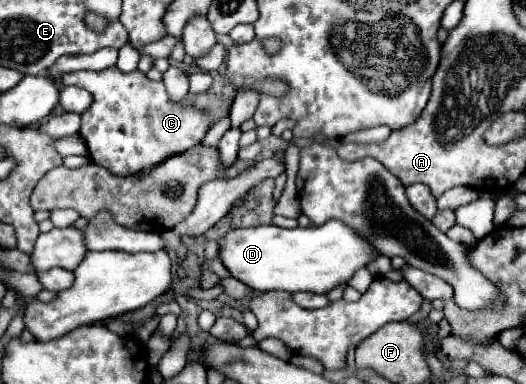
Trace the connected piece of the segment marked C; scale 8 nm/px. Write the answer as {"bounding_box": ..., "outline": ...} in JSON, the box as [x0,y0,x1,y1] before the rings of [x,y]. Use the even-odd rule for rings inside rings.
{"bounding_box":[64,67,230,177],"outline":[[[108,67],[102,71],[74,71],[70,75],[64,75],[64,85],[78,85],[86,89],[92,95],[92,105],[80,113],[82,125],[80,125],[80,137],[86,141],[88,153],[96,165],[106,167],[110,173],[126,177],[132,173],[138,173],[140,169],[146,169],[164,157],[178,155],[194,145],[198,145],[208,127],[212,125],[214,119],[228,115],[230,109],[230,99],[222,95],[212,95],[212,93],[200,93],[200,95],[188,95],[180,103],[170,103],[164,83],[160,81],[150,81],[144,73],[132,71],[124,73],[118,67]]]}

